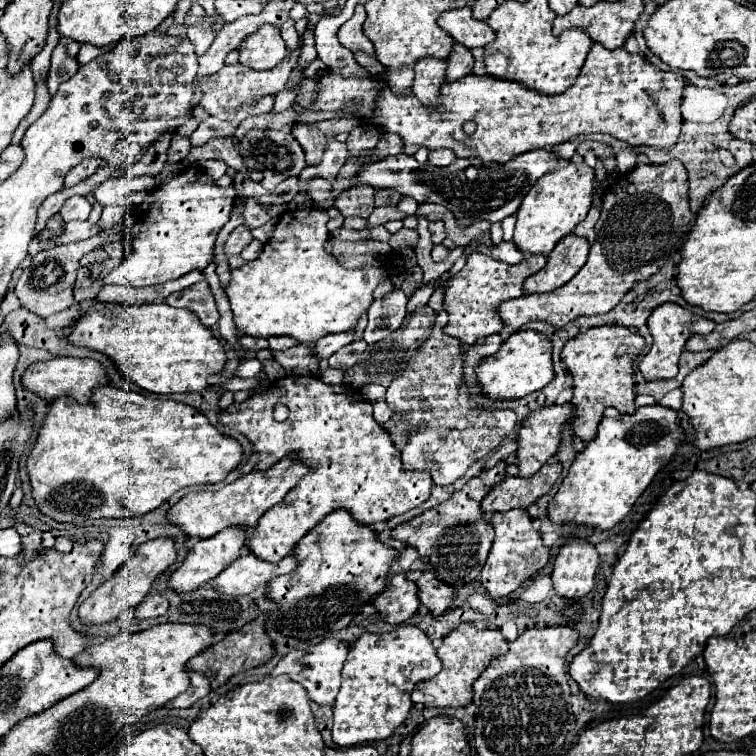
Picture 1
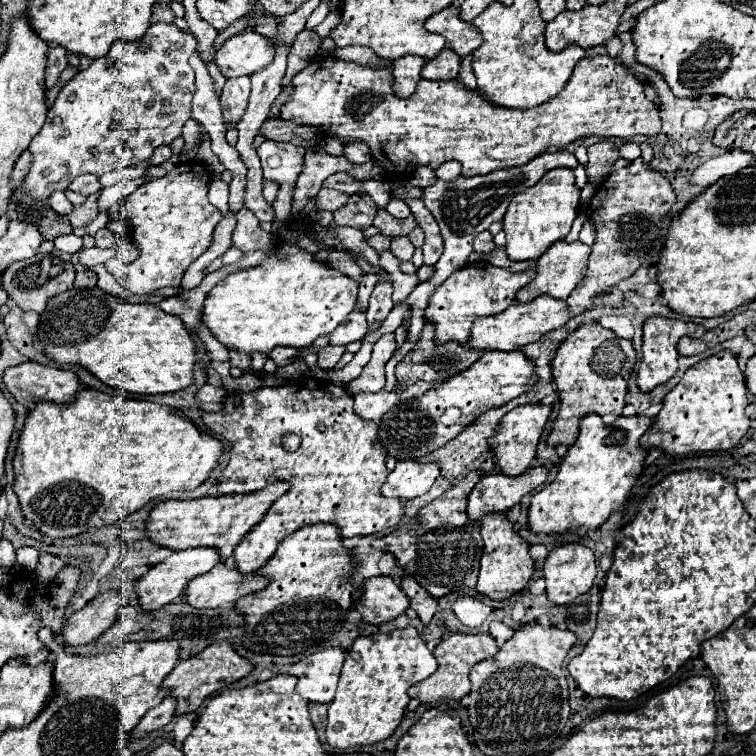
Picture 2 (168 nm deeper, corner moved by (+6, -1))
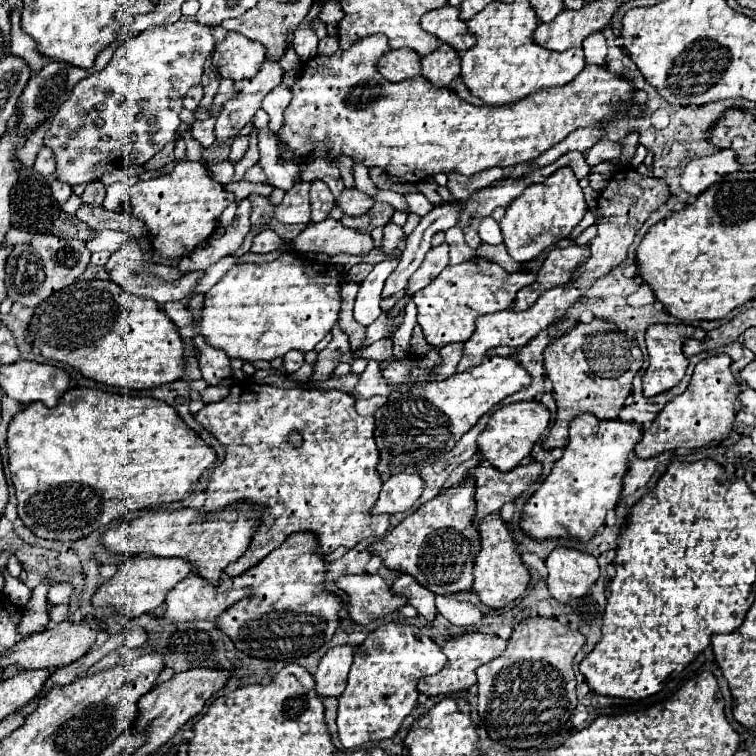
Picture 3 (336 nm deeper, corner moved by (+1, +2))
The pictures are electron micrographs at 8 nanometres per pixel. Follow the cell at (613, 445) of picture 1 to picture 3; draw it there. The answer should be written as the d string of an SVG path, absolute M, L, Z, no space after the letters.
M579 415L569 425L569 445L565 447L563 457L553 465L551 475L541 483L541 487L531 495L521 513L521 527L529 537L547 539L547 537L575 537L589 541L595 531L605 523L607 511L615 509L623 491L623 477L629 471L629 461L633 457L635 443L643 437L643 429L637 423L627 421L601 421L595 415Z

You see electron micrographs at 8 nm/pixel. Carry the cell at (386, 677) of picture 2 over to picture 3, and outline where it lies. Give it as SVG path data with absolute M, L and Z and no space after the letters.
M391 621L369 633L367 639L355 649L349 681L339 697L337 727L341 745L345 749L353 749L367 741L393 737L417 703L417 679L423 675L437 675L443 667L443 651L433 639L423 635L417 625Z

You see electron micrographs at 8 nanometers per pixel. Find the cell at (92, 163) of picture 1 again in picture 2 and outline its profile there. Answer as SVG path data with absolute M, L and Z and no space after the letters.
M84 174L84 176L78 176L70 184L70 190L78 192L78 194L84 194L84 196L90 196L94 192L100 192L102 186L100 186L100 182L98 182L98 178L94 174Z

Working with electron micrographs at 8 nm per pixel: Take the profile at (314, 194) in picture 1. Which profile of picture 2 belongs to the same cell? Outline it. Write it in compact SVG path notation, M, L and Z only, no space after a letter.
M322 188L318 192L318 198L316 198L316 206L320 210L330 210L330 212L336 212L338 208L342 208L346 202L348 202L348 194L344 192L336 192L336 190L328 190L328 188Z

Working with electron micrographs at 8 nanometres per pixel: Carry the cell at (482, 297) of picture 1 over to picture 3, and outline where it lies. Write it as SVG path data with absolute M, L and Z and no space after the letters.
M475 257L459 265L445 267L425 289L415 293L413 301L417 305L419 325L427 337L427 341L441 349L447 343L465 343L475 331L475 319L485 313L497 313L509 309L515 301L519 289L531 285L535 281L535 273L517 271L505 273L497 263Z

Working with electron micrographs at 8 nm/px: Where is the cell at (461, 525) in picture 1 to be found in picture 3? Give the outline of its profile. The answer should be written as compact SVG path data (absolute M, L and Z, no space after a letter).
M469 477L461 485L449 487L435 499L421 505L383 539L371 543L369 551L383 557L383 563L389 569L413 575L435 595L469 591L473 587L475 555L481 551L481 535L473 525L473 515L475 481Z

